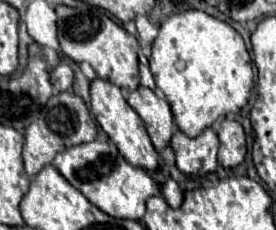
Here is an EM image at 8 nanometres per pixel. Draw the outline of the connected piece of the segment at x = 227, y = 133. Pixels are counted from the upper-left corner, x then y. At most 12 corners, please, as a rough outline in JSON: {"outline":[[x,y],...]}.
{"outline":[[239,122],[219,124],[219,162],[245,160],[247,136]]}

